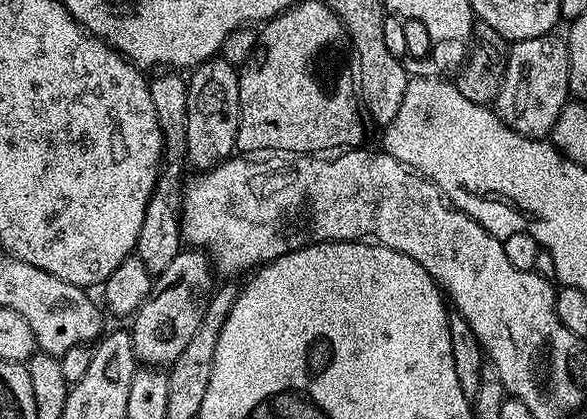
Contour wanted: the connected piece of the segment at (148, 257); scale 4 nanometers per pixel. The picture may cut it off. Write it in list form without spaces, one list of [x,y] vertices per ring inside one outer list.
[[[162,71],[149,78],[152,107],[156,107],[156,121],[162,132],[162,164],[154,184],[154,193],[144,211],[144,223],[140,223],[140,235],[136,256],[151,275],[157,275],[172,264],[172,259],[182,252],[182,195],[184,176],[182,165],[187,164],[186,140],[188,139],[188,87],[187,78],[178,71]]]

